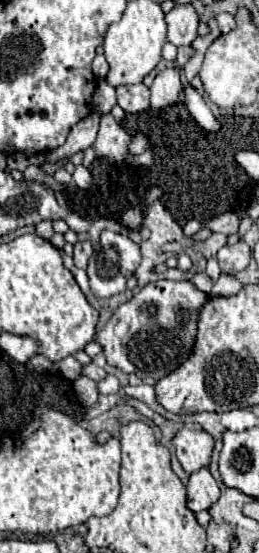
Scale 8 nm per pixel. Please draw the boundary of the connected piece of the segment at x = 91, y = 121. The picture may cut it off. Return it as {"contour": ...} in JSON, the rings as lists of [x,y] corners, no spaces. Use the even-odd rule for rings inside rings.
{"contour":[[[94,110],[70,130],[64,146],[60,146],[48,154],[48,162],[56,162],[58,158],[70,158],[76,152],[90,148],[96,140],[96,134],[98,134],[98,112]]]}

